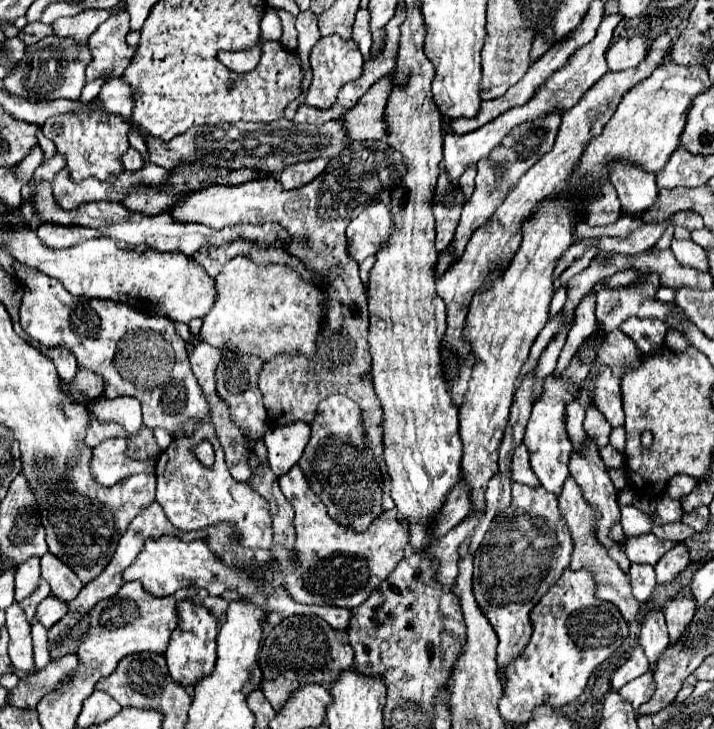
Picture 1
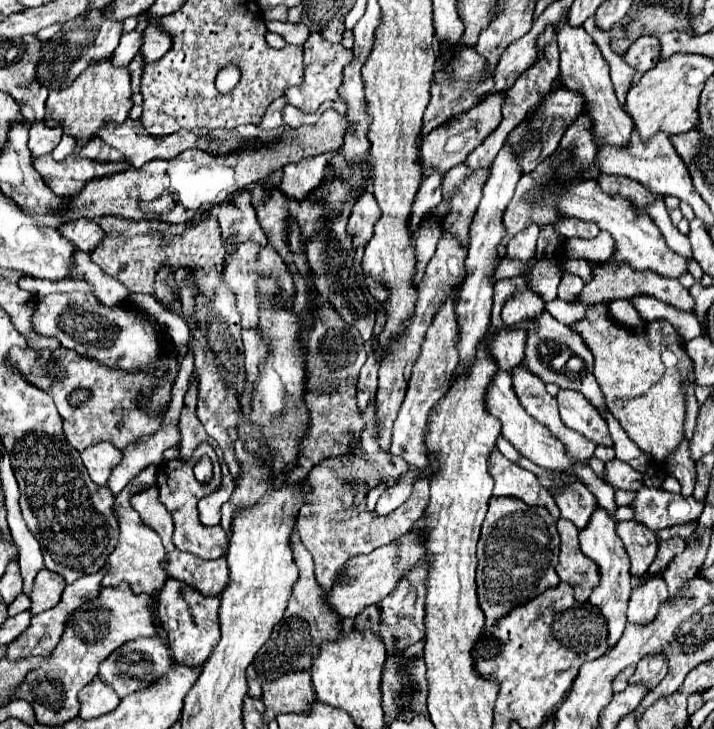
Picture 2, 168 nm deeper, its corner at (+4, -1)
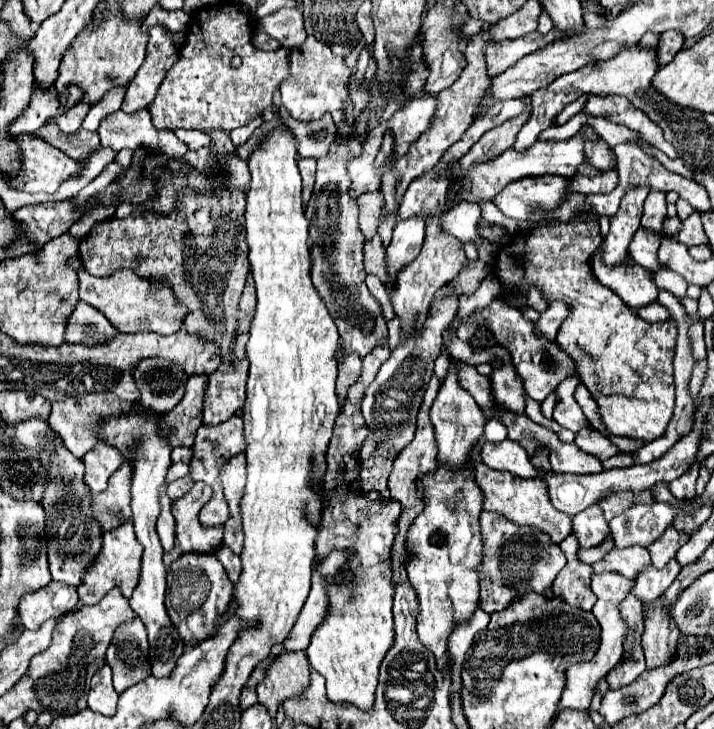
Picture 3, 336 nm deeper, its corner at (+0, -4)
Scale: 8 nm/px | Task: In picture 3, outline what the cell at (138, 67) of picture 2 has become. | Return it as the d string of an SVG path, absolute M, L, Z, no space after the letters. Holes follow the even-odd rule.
M158 25L154 31L148 33L148 49L146 49L146 61L138 69L138 75L129 84L122 111L132 113L147 108L156 96L158 87L166 75L166 71L174 65L178 49L174 41L168 37L166 27Z

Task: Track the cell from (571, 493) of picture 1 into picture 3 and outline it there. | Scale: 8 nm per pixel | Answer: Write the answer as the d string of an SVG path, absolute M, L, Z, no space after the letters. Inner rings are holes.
M570 533L562 543L560 549L566 555L566 565L558 573L554 581L554 595L562 597L568 605L580 607L584 611L592 609L596 603L594 593L590 589L590 575L592 575L592 565L586 565L578 559L578 539L574 533Z

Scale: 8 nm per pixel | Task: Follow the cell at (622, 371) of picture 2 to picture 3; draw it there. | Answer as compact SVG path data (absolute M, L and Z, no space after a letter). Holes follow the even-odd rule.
M590 213L588 219L572 217L568 223L552 221L548 227L530 229L526 233L518 233L508 245L498 251L496 257L496 275L502 281L502 299L514 305L512 295L522 293L526 299L530 285L540 285L548 301L564 301L572 307L572 313L562 323L556 341L558 345L574 357L578 363L578 373L582 383L588 387L592 397L600 407L602 421L606 429L614 435L624 435L630 439L638 439L650 443L666 433L672 409L674 409L674 377L672 377L672 357L674 357L674 343L676 343L676 327L674 321L660 321L648 323L632 313L614 291L600 285L590 269L590 257L602 243L600 227L596 223L596 215Z

